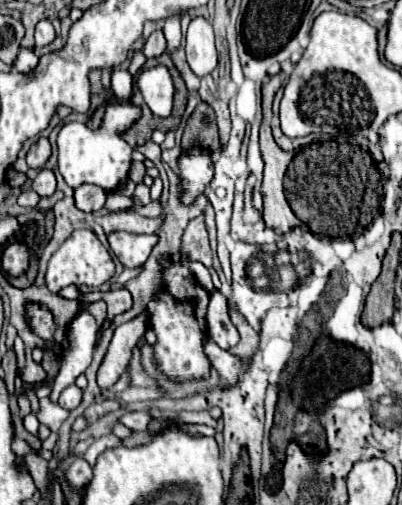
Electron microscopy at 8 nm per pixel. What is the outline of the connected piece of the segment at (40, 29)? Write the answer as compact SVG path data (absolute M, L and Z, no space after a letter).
M40 20L40 22L36 24L36 46L46 46L46 44L50 44L54 38L56 38L56 32L54 32L52 22Z

